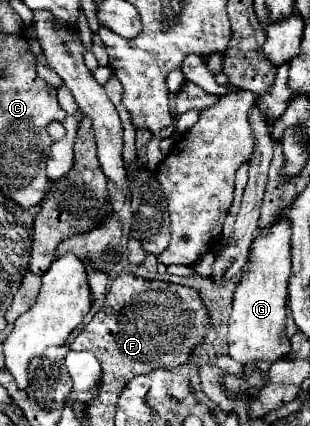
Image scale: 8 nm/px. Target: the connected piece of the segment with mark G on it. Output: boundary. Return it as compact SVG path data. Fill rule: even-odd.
M279 218L277 224L269 228L267 236L261 236L251 246L249 272L239 282L233 296L233 314L229 318L229 356L245 366L289 358L293 354L289 342L281 342L285 334L285 308L287 308L287 282L291 276L291 226L287 218Z

